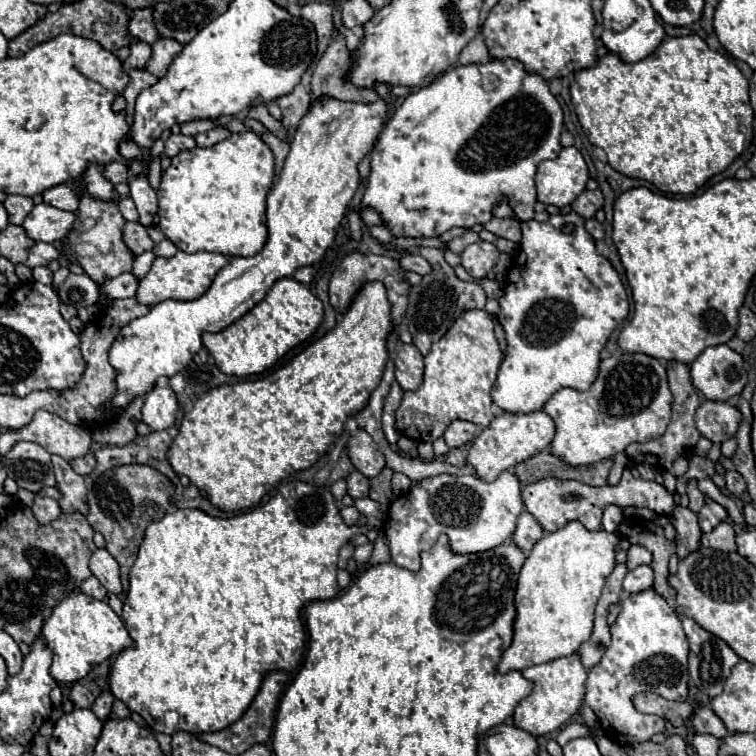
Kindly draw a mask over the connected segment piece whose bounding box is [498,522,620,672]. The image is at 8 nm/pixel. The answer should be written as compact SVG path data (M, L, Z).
M568 522L562 530L546 534L528 554L516 590L514 640L502 654L498 672L524 670L574 654L594 628L594 608L602 586L616 566L620 534L586 530L580 522Z

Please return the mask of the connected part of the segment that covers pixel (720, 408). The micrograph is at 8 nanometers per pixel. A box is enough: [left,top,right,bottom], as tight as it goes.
[696,400,742,444]

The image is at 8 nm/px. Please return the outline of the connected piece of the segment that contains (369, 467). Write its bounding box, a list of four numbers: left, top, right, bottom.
[348,430,386,478]

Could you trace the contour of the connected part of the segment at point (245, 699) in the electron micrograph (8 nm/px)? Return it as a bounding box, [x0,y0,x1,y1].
[110,482,372,736]

